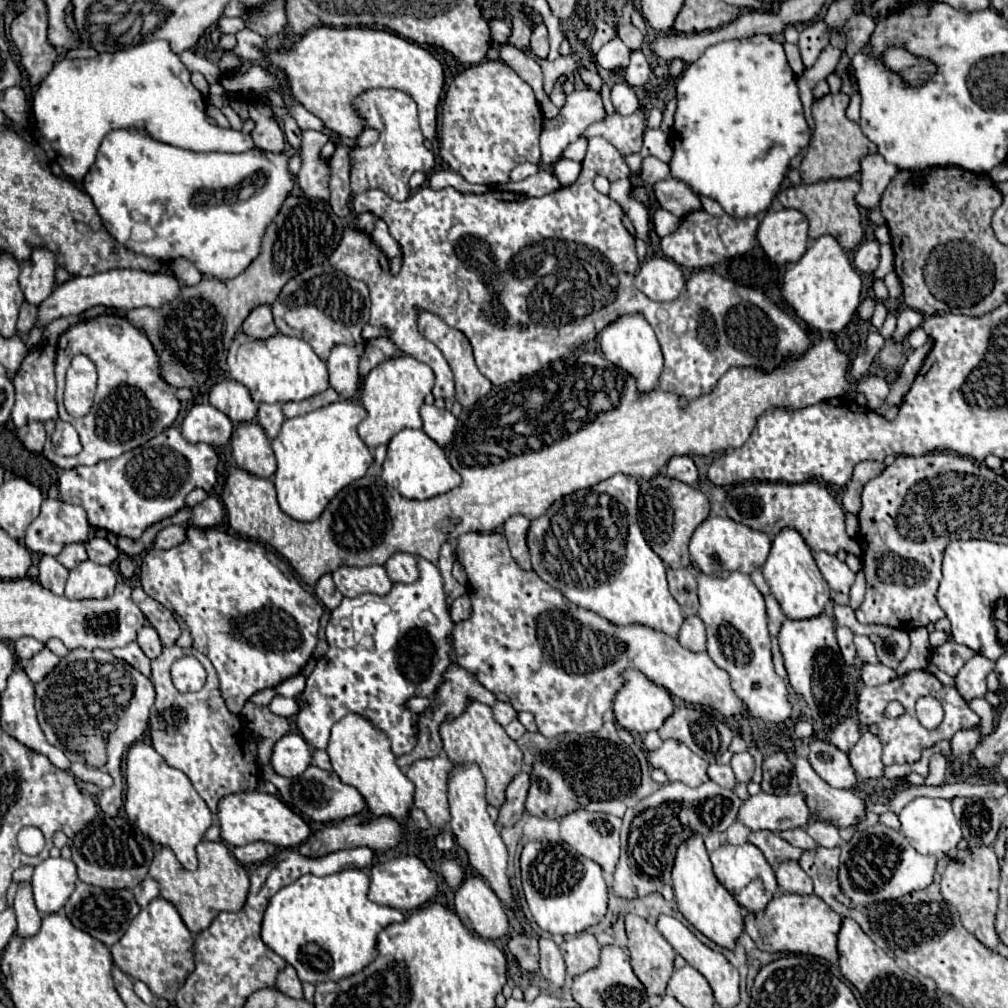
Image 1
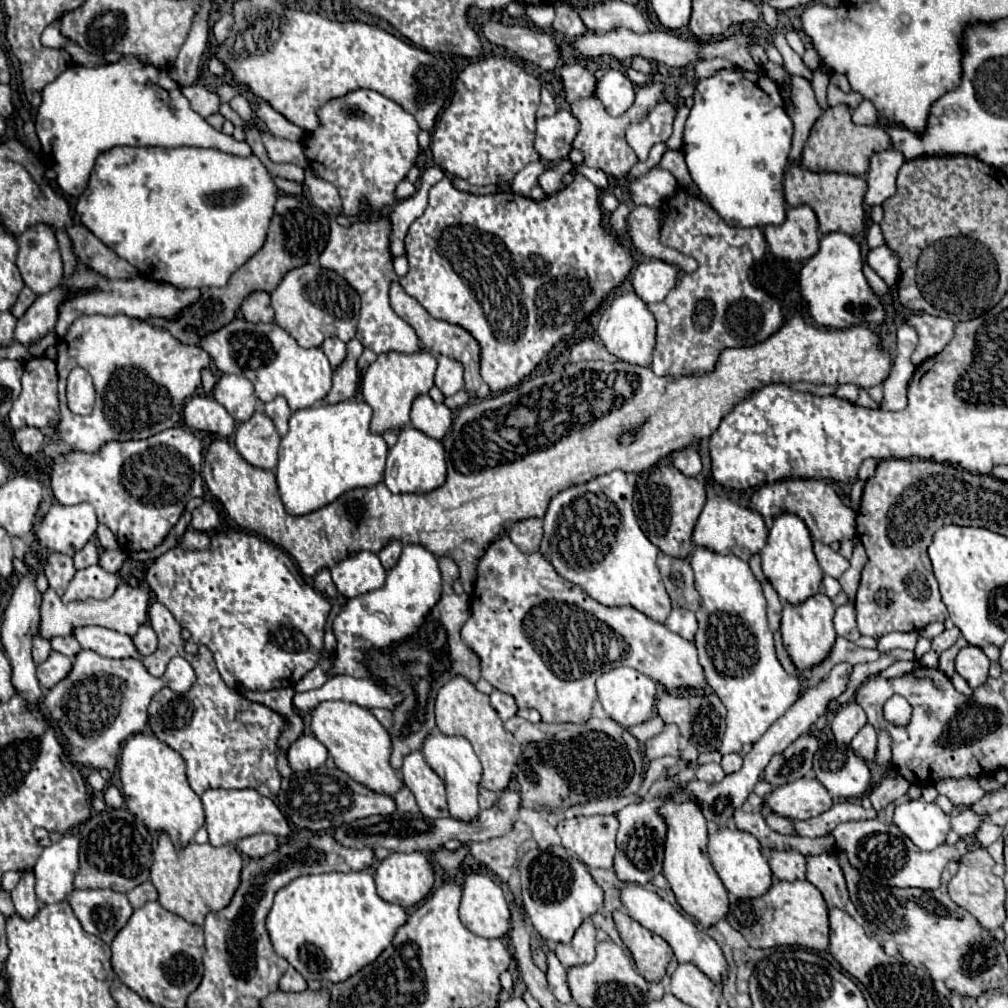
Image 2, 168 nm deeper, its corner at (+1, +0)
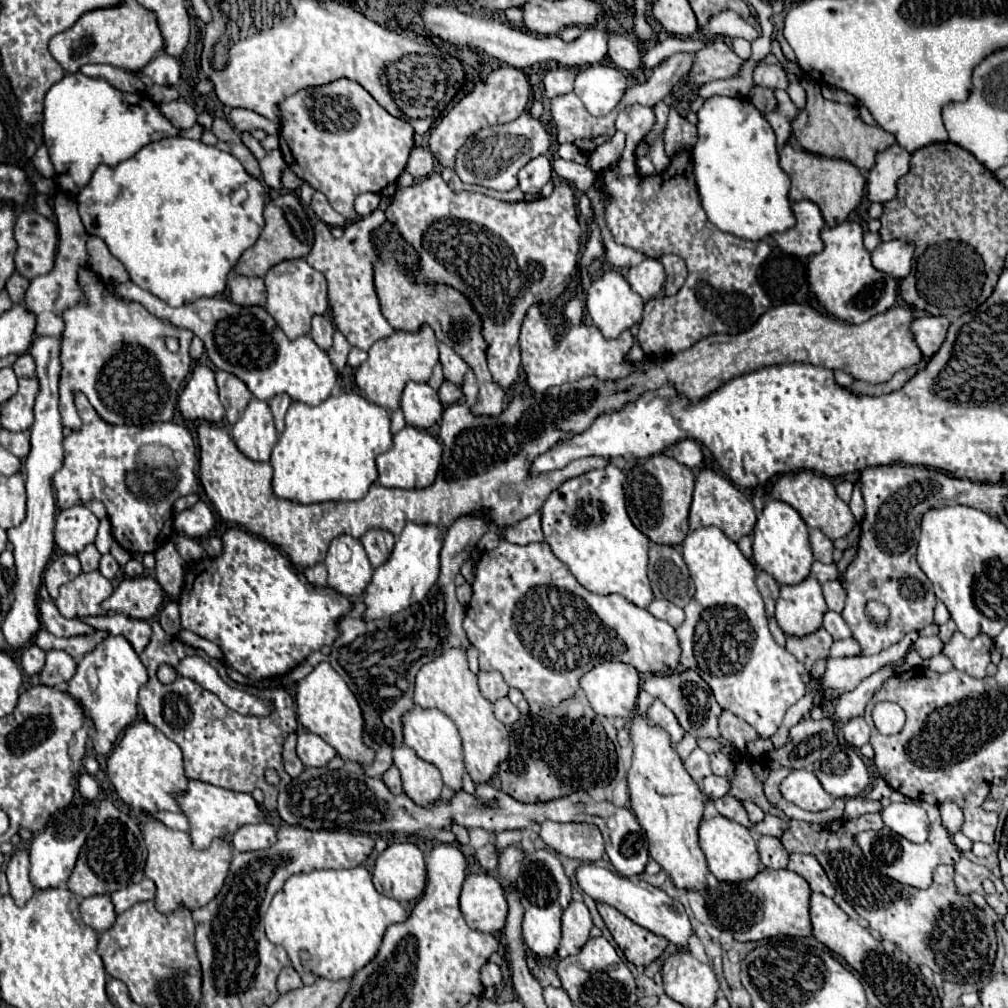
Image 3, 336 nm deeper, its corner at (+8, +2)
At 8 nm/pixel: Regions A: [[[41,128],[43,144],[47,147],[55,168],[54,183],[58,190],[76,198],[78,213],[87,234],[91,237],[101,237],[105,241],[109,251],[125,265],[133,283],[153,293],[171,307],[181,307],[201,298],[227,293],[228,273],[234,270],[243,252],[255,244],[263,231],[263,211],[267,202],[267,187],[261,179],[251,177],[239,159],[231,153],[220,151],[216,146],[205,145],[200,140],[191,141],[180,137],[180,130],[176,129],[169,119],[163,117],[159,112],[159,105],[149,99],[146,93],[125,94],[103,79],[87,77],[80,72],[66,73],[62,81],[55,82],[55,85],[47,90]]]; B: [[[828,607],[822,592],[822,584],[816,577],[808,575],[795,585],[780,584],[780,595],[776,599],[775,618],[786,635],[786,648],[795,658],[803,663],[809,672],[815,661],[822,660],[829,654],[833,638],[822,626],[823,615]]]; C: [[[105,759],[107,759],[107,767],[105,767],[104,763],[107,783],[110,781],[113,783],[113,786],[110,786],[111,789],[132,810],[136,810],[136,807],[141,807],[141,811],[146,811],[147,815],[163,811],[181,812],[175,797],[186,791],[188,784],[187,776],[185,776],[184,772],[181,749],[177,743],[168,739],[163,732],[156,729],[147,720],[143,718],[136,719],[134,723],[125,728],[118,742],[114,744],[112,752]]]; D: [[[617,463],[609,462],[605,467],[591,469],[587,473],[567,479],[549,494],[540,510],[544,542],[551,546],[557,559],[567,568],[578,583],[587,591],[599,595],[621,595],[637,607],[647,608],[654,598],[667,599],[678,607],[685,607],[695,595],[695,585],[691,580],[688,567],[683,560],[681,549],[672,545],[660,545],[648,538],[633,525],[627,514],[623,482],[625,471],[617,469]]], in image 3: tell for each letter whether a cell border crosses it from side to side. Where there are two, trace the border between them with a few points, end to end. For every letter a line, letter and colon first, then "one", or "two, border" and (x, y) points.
A: two, border (178, 136), (170, 136), (149, 142), (114, 166), (101, 164), (76, 197)
B: two, border (822, 626), (819, 626), (813, 632), (801, 636), (792, 634), (786, 636)
C: one
D: two, border (650, 542), (647, 548), (647, 577), (654, 597)

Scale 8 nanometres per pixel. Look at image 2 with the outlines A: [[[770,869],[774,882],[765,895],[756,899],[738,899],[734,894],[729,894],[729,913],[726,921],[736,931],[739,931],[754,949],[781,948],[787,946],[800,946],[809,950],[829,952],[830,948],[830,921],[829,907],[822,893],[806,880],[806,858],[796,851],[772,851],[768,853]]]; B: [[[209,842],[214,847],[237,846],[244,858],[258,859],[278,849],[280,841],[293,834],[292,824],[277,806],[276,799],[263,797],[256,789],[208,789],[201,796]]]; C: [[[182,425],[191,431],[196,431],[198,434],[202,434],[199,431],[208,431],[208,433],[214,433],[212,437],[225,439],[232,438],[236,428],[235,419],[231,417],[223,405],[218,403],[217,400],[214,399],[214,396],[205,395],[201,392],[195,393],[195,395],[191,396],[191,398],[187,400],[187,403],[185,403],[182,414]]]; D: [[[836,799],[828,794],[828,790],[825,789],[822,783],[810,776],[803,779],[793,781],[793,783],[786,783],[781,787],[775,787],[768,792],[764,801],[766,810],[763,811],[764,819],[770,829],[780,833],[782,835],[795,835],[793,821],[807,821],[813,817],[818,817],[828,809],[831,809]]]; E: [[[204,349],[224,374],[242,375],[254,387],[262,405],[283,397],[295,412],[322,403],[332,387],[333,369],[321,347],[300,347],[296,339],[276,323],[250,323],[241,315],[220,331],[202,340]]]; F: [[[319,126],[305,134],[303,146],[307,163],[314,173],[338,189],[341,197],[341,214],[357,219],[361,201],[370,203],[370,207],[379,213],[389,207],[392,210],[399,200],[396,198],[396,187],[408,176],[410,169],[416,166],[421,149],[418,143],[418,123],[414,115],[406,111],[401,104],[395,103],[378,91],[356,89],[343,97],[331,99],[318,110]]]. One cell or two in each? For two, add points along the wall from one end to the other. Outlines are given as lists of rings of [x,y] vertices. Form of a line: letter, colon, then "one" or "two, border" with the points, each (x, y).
A: two, border (805, 880), (789, 881), (777, 879), (774, 881)
B: two, border (280, 840), (270, 832), (257, 832), (243, 836), (235, 845)
C: one
D: two, border (765, 810), (779, 815), (793, 820)
E: one
F: one

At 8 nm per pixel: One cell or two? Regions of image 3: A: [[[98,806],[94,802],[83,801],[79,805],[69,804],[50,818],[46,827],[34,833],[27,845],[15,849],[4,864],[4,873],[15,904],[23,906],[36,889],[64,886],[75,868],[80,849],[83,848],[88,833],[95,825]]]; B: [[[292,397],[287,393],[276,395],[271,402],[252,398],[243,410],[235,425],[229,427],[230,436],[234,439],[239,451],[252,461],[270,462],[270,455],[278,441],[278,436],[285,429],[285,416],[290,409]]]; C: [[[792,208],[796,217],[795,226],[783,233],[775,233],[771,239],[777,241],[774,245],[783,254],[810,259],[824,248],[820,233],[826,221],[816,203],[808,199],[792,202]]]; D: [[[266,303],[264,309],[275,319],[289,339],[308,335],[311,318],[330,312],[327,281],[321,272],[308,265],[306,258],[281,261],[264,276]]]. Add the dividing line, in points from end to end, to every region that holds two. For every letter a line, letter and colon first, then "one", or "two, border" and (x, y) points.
A: two, border (27, 845), (29, 880), (36, 888)
B: two, border (268, 402), (275, 430), (279, 434)
C: one
D: one

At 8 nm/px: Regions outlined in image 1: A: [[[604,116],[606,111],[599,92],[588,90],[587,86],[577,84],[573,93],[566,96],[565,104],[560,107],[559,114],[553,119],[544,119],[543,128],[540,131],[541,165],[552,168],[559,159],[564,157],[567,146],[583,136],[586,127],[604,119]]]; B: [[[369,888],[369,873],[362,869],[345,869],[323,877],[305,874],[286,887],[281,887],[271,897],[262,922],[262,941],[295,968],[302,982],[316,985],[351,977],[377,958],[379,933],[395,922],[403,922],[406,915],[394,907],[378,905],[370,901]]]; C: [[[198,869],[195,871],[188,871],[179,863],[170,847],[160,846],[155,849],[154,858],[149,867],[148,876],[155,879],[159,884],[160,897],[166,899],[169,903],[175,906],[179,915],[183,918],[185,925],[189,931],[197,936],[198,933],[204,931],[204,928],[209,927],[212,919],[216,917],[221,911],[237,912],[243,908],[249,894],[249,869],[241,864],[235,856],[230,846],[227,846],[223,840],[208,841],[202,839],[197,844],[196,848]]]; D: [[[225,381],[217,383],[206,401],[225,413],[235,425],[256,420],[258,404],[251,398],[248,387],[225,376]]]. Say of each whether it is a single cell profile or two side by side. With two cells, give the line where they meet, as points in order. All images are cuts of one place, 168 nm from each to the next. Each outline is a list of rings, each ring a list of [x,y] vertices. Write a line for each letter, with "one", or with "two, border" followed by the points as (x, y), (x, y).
A: one
B: one
C: one
D: one

